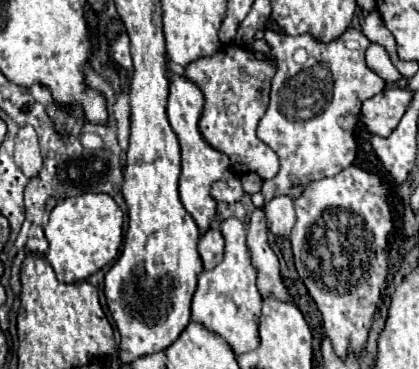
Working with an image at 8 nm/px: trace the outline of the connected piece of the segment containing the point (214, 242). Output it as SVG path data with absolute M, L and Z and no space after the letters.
M210 228L198 242L198 252L202 256L204 268L214 268L224 258L224 236L220 228Z

